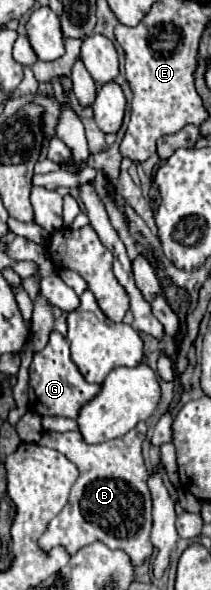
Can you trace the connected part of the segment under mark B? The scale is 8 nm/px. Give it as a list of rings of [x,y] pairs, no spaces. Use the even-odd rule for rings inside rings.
[[[140,421],[124,437],[90,445],[84,441],[82,433],[48,433],[44,431],[38,445],[52,447],[66,455],[80,471],[76,485],[70,491],[68,505],[58,517],[50,521],[50,529],[38,539],[44,553],[54,547],[64,547],[70,555],[78,549],[102,541],[110,549],[124,551],[132,565],[142,565],[152,555],[150,545],[150,491],[148,491],[148,471],[142,459],[142,441],[146,439],[146,425]]]

